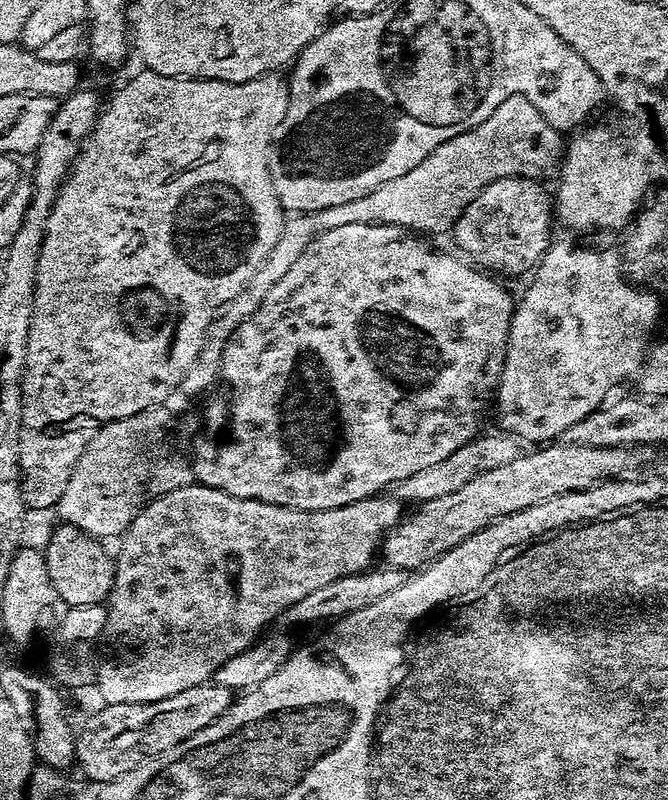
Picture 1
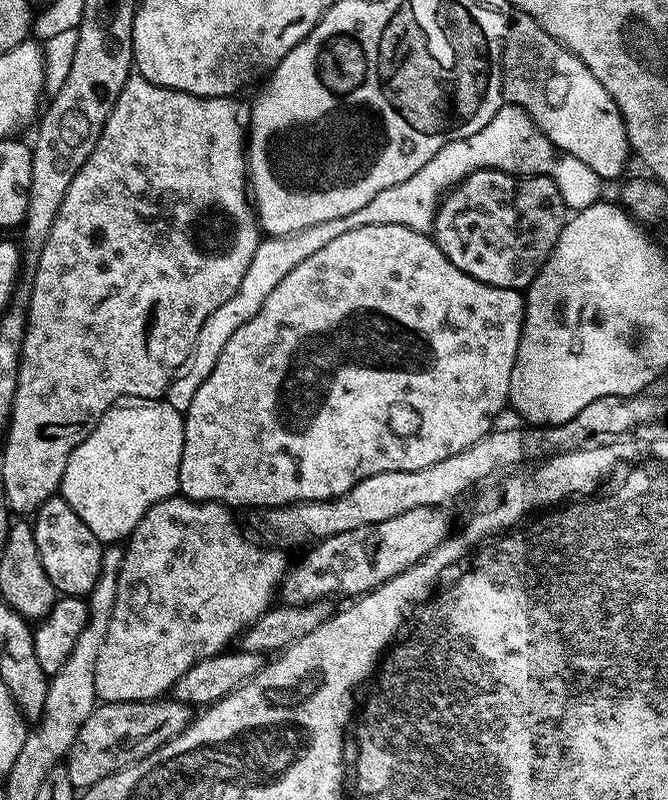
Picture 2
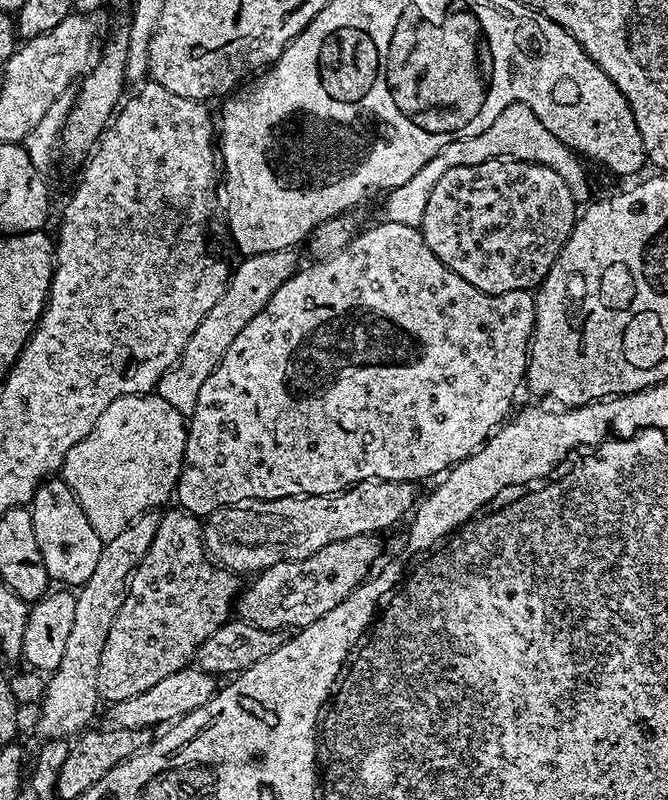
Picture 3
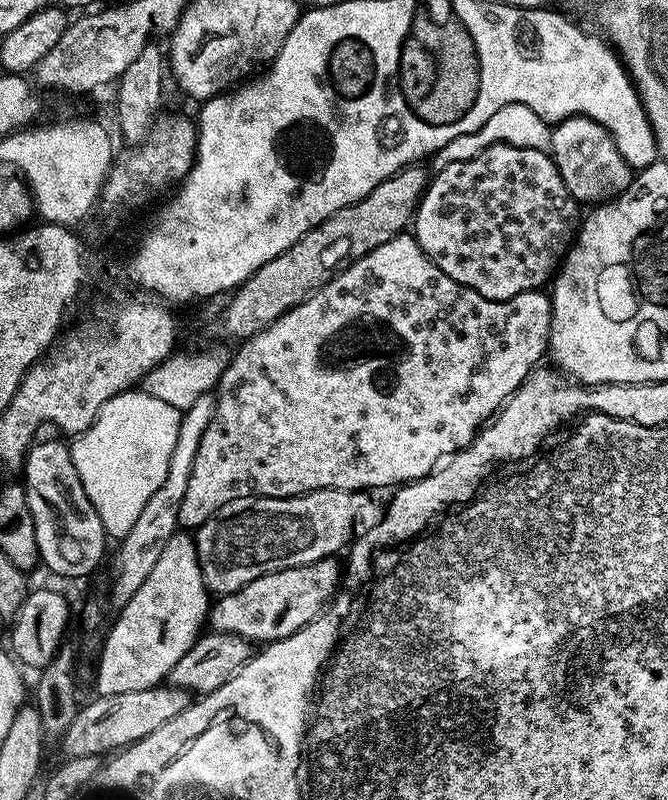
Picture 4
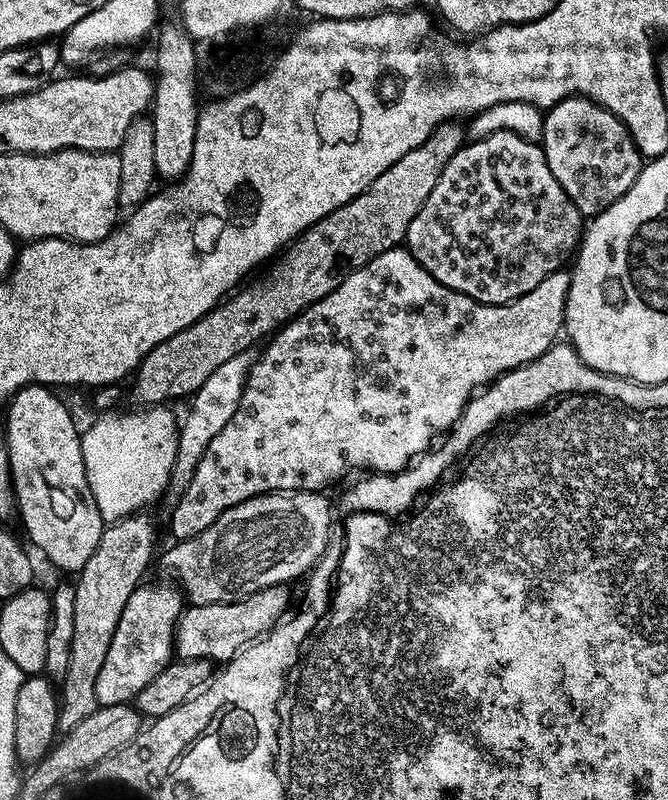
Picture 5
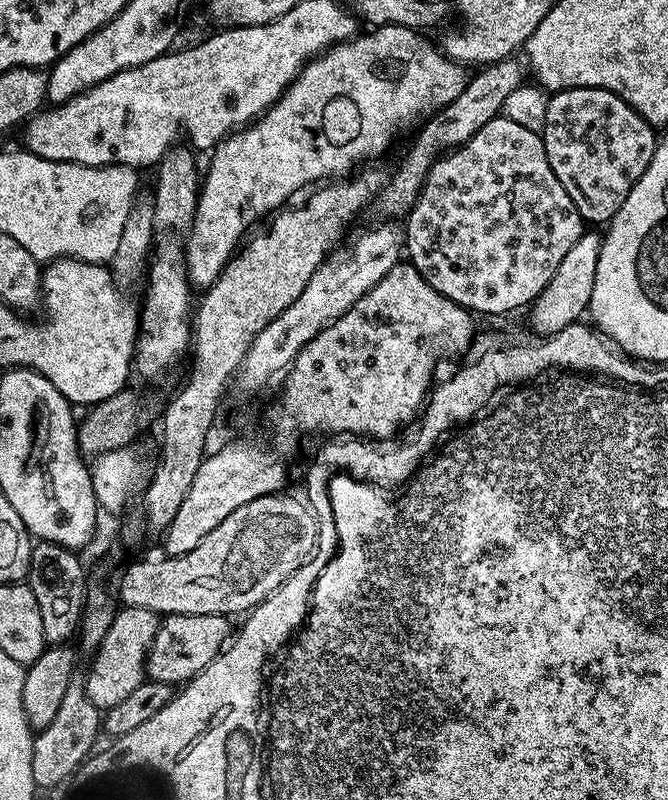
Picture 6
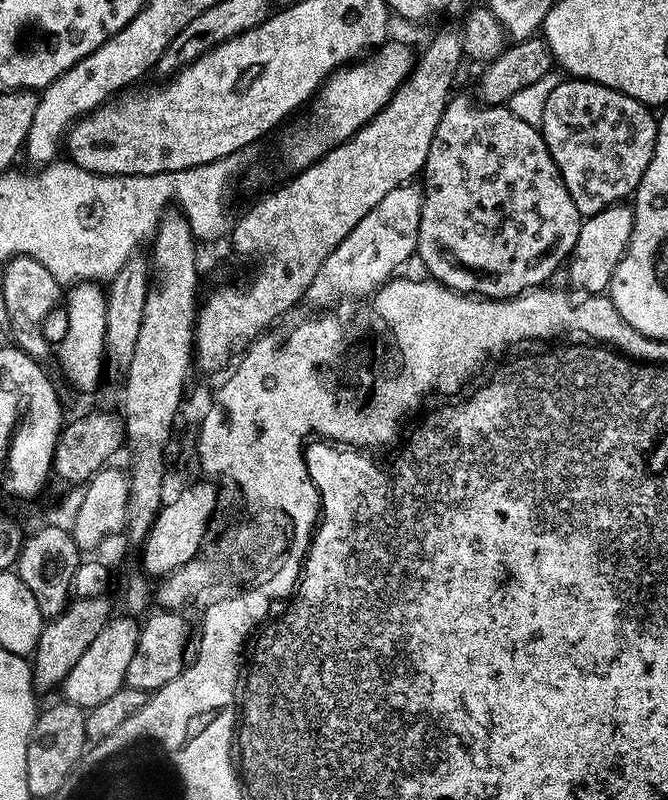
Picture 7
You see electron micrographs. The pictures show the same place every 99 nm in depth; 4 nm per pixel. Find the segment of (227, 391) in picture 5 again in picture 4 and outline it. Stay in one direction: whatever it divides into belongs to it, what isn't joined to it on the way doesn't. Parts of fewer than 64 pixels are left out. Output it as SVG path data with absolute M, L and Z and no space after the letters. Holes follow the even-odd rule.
M211 395L198 398L194 406L182 413L178 438L174 452L167 467L166 480L146 502L134 526L119 541L120 553L116 556L116 581L112 584L112 600L116 606L130 602L132 595L146 582L150 570L154 570L154 562L158 562L158 554L170 542L170 538L178 531L178 506L182 506L182 498L186 495L186 485L190 482L190 470L194 470L194 454L198 454L198 442L202 442L202 434L206 434L206 426L210 426L212 415L216 409L216 401Z

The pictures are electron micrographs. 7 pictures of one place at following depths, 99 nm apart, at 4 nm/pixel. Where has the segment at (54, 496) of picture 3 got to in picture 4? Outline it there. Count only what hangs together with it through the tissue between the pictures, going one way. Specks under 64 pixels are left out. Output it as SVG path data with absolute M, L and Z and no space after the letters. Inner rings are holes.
M42 440L28 449L22 469L40 559L43 567L60 576L88 576L104 556L106 535L102 520L79 481L69 445L60 440Z

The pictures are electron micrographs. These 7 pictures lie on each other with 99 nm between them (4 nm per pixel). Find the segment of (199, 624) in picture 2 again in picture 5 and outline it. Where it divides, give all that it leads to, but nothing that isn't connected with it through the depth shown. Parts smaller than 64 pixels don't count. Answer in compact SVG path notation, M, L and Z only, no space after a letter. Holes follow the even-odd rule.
M171 583L147 584L130 594L130 602L126 602L126 610L122 610L122 618L118 618L118 630L114 630L106 662L102 662L102 674L98 674L97 705L135 701L142 686L162 674L164 667L174 659L176 623L186 607L181 589Z

